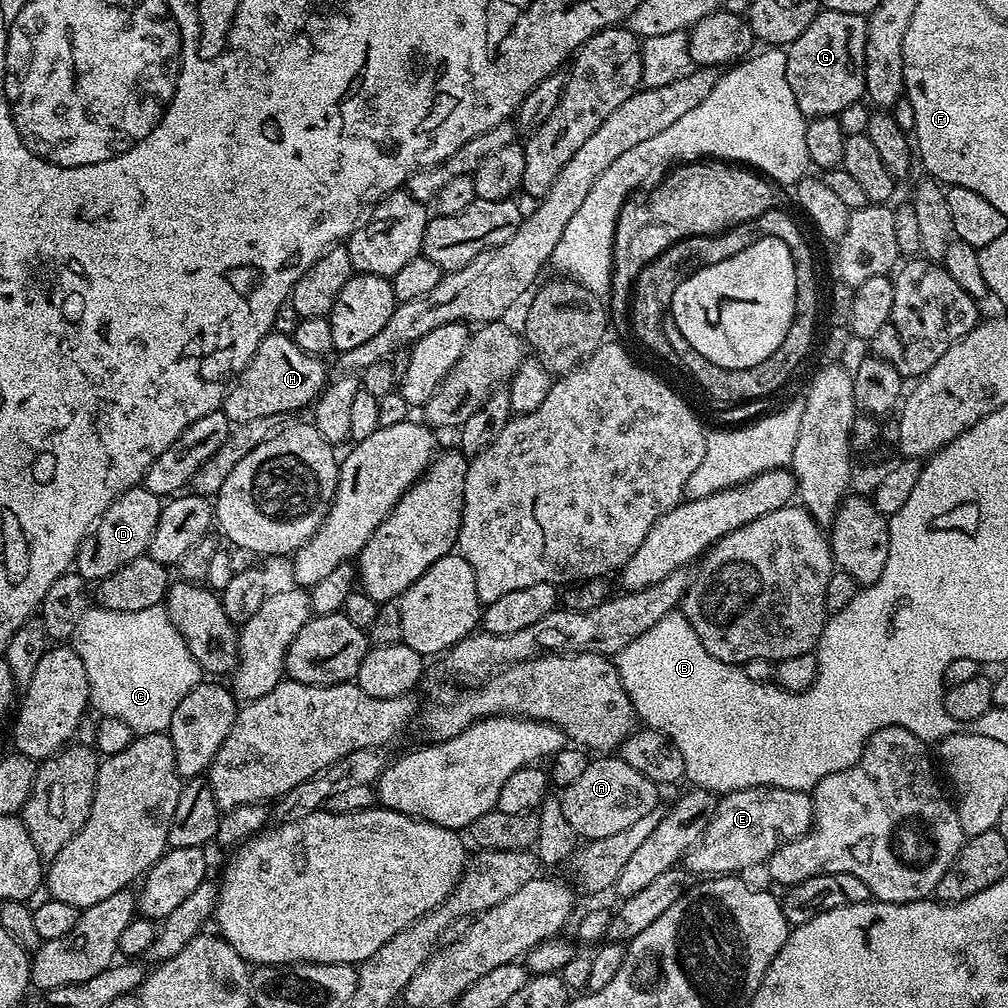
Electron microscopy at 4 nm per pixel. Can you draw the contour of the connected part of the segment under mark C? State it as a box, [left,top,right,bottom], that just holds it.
[70,604,202,736]

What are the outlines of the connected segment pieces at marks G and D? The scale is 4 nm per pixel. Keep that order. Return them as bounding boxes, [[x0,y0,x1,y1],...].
[[786,10,868,118],[75,486,161,582]]

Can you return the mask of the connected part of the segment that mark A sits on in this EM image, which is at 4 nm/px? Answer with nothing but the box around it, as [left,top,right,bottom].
[560,754,661,841]

